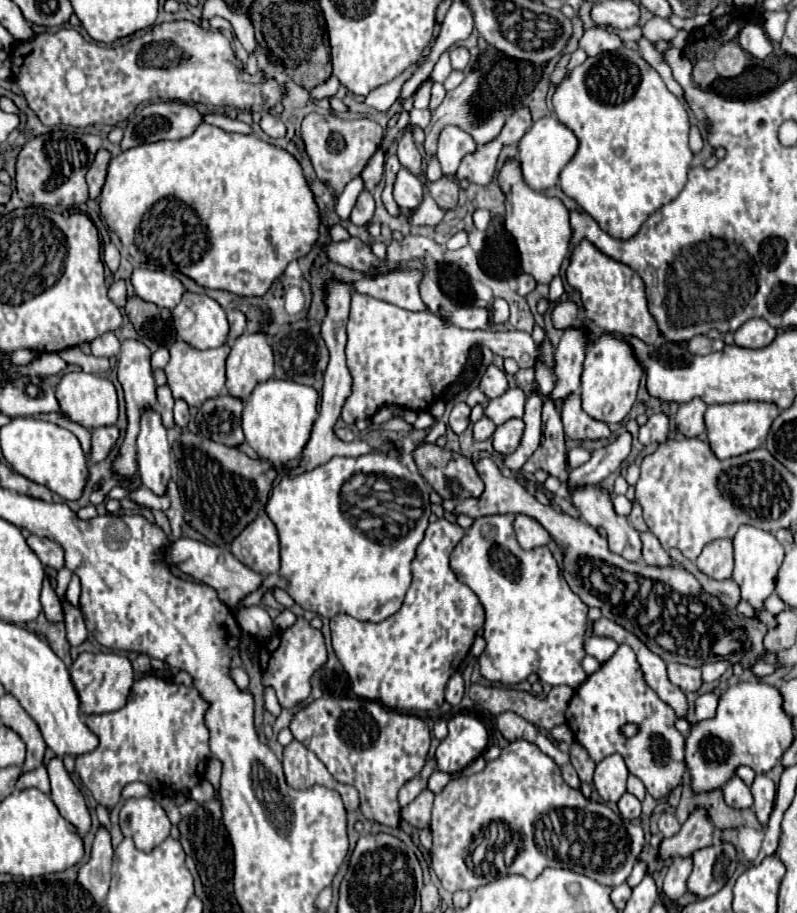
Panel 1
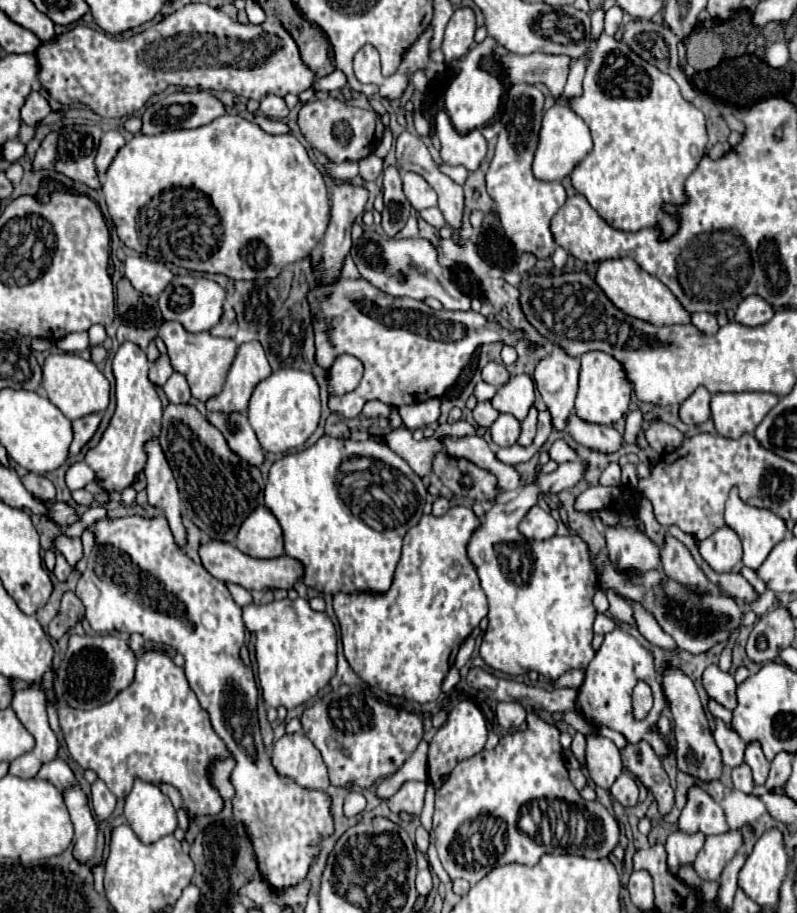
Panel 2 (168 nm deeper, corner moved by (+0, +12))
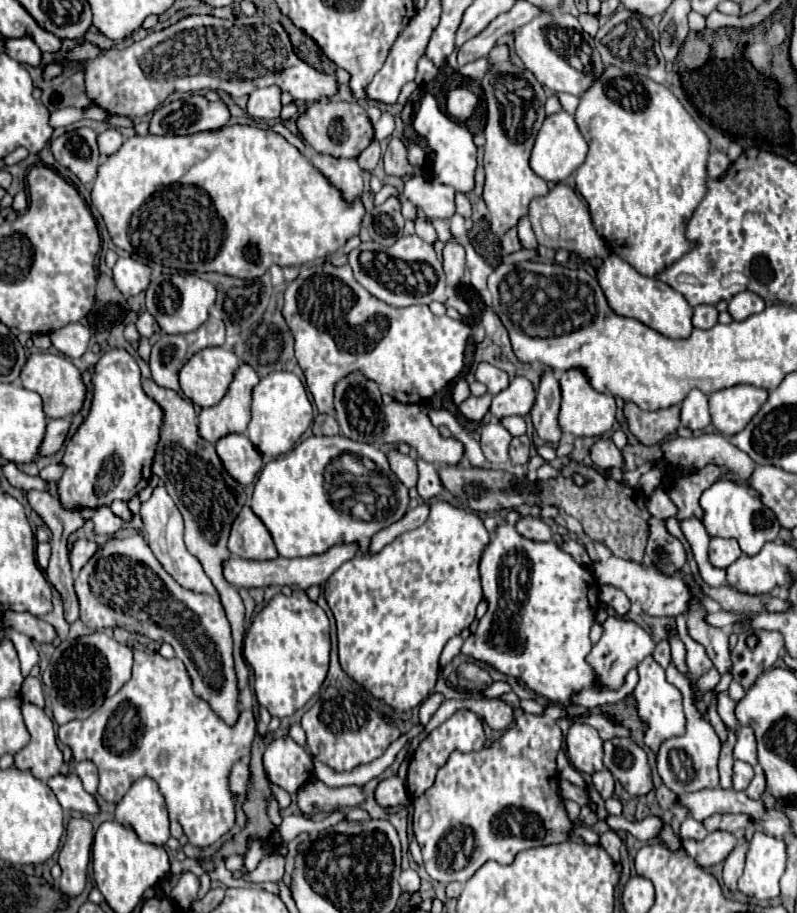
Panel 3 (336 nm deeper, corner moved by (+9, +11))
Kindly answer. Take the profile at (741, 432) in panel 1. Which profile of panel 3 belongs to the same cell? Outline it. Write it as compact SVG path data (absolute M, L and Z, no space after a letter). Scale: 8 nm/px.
M734 385L730 389L712 393L708 399L712 425L722 435L732 437L740 433L760 411L760 407L768 399L768 391L752 385Z

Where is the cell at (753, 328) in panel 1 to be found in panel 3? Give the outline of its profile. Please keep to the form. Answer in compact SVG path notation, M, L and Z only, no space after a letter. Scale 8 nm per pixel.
M742 291L738 295L734 295L728 303L728 313L732 315L734 321L744 321L754 313L762 313L764 311L764 301L750 291Z

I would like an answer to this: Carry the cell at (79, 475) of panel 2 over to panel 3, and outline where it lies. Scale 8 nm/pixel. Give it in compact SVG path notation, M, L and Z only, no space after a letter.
M52 463L52 465L48 465L48 467L44 467L44 469L40 471L40 477L46 479L46 481L56 483L56 481L62 477L62 473L64 473L64 465L62 465L62 463Z

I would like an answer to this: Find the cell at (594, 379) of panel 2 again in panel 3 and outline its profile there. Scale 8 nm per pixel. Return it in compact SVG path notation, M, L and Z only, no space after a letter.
M568 369L560 375L560 387L562 387L562 407L560 407L560 427L566 433L572 433L576 437L600 437L608 433L614 427L616 419L616 401L612 395L598 393L592 385L588 375L582 369Z

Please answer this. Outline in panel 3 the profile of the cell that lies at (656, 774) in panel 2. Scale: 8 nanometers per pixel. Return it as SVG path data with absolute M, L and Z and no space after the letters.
M608 739L604 743L604 765L632 797L648 795L654 789L648 753L632 739Z

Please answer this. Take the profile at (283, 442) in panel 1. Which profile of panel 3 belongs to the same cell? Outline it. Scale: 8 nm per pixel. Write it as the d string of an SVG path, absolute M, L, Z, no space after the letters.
M290 371L270 373L252 389L252 419L248 423L248 439L252 445L268 457L288 453L302 433L312 423L312 403L306 395L302 381Z

